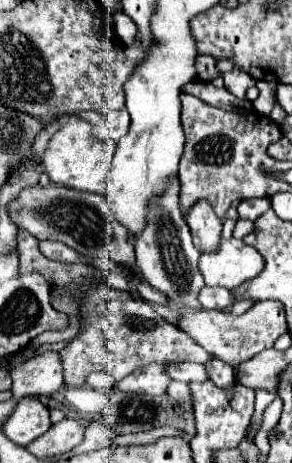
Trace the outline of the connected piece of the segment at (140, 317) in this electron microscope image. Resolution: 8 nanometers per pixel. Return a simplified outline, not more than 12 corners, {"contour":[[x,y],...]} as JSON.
{"contour":[[82,295],[86,331],[60,351],[64,383],[118,383],[150,363],[212,355],[140,295]]}

